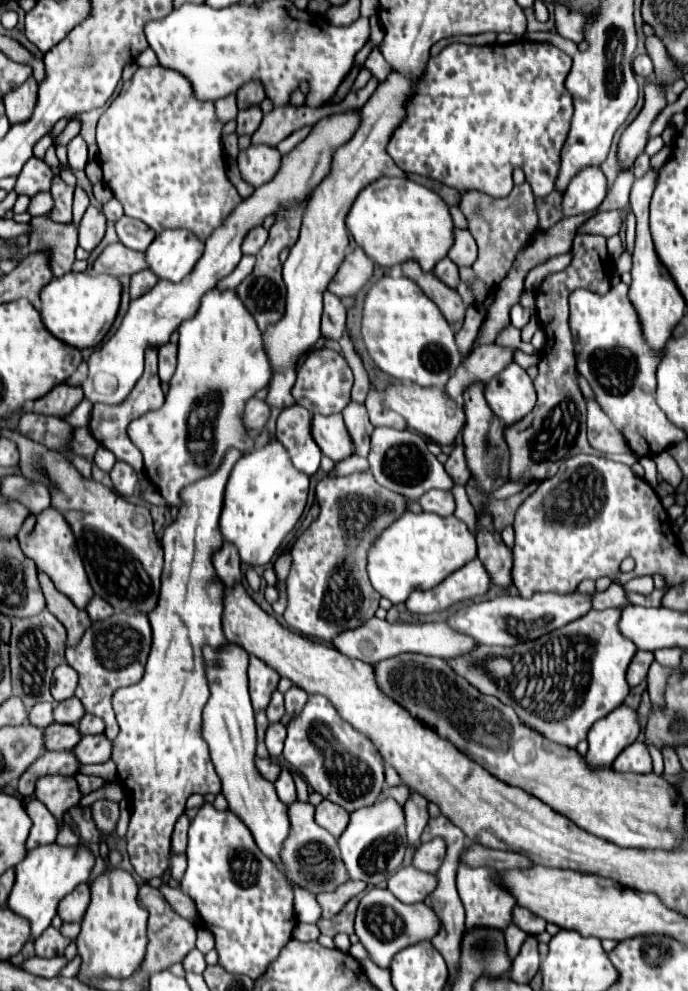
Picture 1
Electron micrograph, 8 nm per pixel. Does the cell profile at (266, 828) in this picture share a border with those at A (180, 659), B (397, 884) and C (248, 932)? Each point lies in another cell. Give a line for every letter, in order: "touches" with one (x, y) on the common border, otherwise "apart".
A: touches (202, 727)
B: apart
C: touches (255, 842)

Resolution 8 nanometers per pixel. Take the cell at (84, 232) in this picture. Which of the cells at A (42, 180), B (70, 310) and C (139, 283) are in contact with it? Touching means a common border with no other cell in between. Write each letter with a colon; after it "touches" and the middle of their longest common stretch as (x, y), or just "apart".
A: apart
B: apart
C: apart

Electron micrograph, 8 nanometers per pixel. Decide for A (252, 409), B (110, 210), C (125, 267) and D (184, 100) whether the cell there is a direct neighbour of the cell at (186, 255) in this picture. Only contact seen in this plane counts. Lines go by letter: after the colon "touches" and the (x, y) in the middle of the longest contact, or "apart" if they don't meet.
A: apart
B: apart
C: touches (145, 259)
D: touches (183, 228)

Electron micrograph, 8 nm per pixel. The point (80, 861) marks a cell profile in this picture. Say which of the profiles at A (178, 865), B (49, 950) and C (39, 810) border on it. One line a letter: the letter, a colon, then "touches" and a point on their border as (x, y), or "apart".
A: apart
B: touches (41, 933)
C: touches (40, 846)

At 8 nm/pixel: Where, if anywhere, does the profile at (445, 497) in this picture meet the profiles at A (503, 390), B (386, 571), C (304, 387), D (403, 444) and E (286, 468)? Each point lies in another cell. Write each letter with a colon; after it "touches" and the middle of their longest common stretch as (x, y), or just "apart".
A: apart
B: touches (438, 514)
C: apart
D: touches (433, 488)
E: apart

